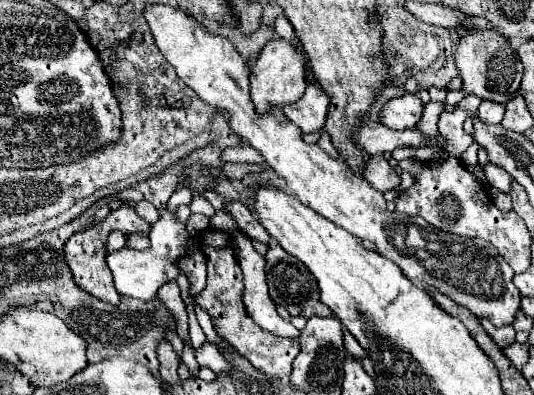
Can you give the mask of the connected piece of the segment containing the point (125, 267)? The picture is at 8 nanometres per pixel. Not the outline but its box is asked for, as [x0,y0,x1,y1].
[107,187,191,301]

